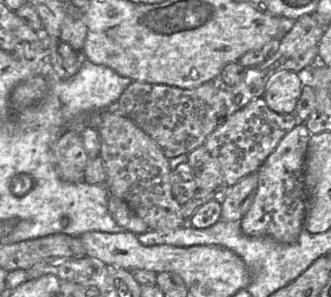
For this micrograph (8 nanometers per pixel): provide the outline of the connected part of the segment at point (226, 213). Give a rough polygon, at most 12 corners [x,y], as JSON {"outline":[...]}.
{"outline":[[252,172],[224,192],[219,220],[240,220],[258,188]]}

